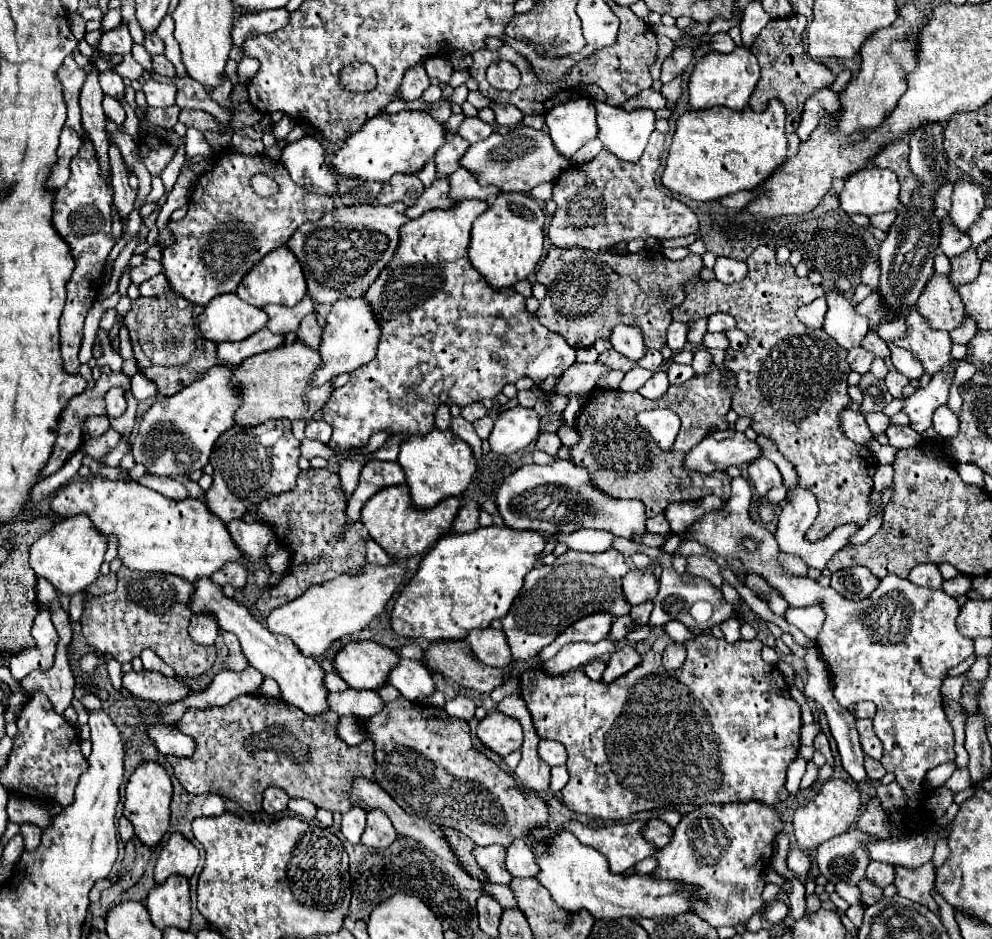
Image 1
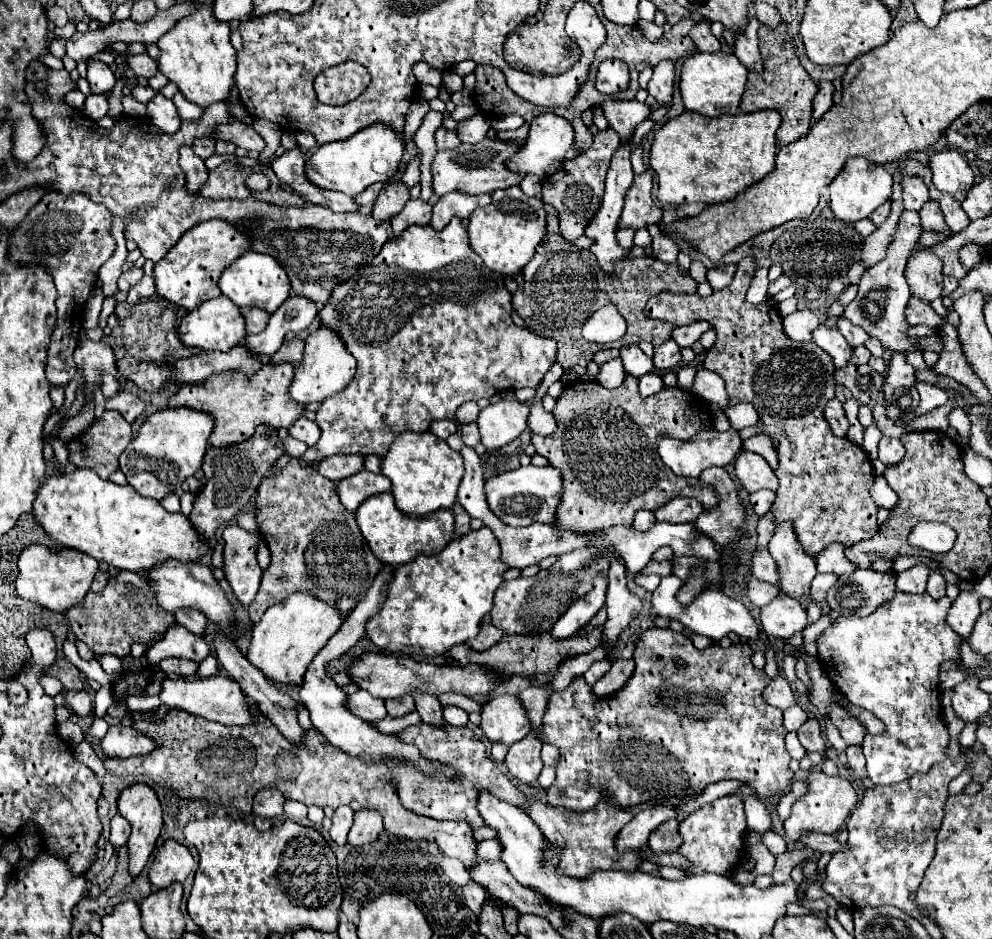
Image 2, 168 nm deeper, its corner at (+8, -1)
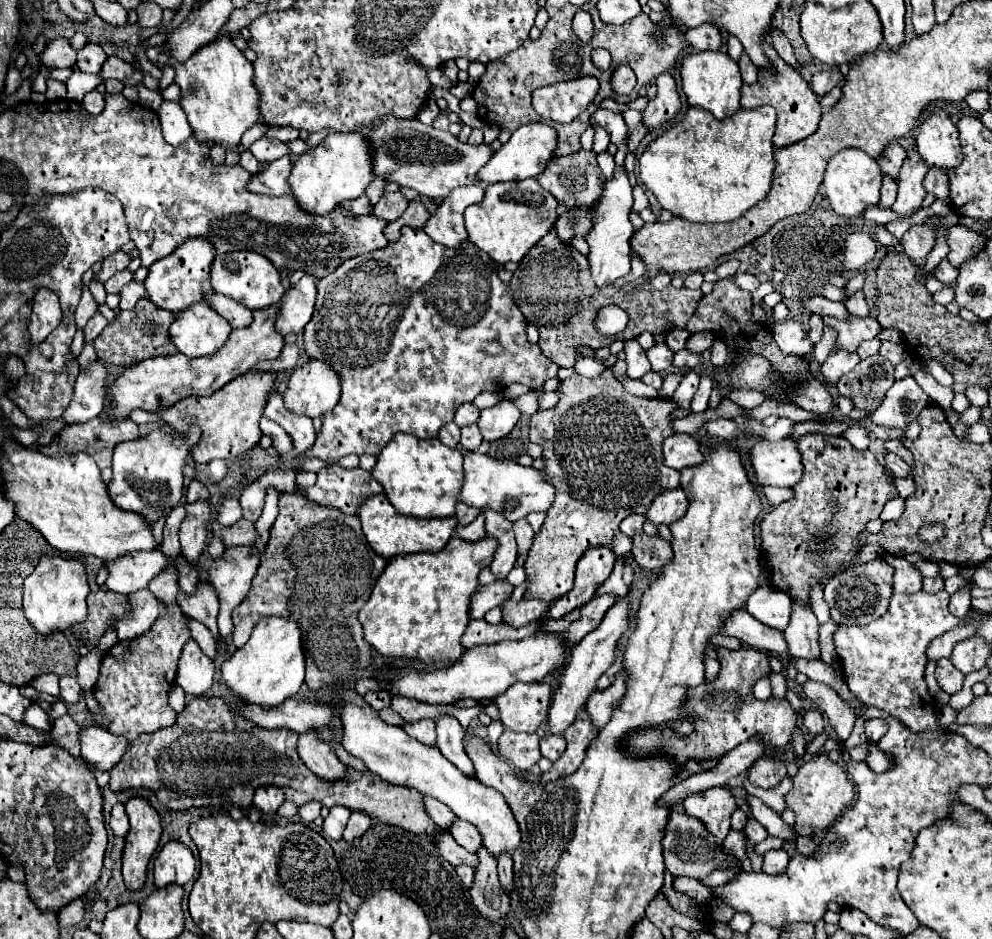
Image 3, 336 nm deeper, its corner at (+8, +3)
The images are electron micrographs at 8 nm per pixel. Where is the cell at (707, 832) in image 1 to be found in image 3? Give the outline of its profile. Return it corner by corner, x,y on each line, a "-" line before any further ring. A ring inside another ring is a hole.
709,788
697,794
689,794
683,800
685,812
703,820
707,824
707,830
723,842
731,824
729,818
737,810
735,798
727,788

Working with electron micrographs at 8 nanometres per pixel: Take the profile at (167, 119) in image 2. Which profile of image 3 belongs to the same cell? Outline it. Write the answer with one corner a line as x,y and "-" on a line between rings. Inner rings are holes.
163,102
159,108
159,120
163,126
163,138
171,146
183,144
193,132
187,124
187,116
183,116
183,108
177,102

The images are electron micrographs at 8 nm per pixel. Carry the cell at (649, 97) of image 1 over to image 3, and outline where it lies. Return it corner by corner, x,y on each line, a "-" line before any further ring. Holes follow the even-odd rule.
597,110
595,114
591,114
589,124
591,126
601,126
601,128
605,128
609,132
611,142
617,144
615,162
617,162
617,166
623,166
623,160
625,160
625,156
629,152
627,144
625,144
625,140
627,140
627,124
625,124
623,116
615,114
611,110

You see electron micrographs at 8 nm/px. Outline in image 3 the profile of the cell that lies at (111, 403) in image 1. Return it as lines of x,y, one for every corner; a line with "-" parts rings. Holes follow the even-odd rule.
93,418
89,422
83,424
69,424
65,426
51,444
43,444
39,446
39,452
47,454
47,456
65,456
65,454
75,454
75,452
87,452
89,456
93,456
93,460
97,462
97,466
103,468
111,468
111,456
113,456
113,448
119,442
127,442
127,440
137,440
141,438
139,426
131,420
119,420
119,424
99,424
99,418

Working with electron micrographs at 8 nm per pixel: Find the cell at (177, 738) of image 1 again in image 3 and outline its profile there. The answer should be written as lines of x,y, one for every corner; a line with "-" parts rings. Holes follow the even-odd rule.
89,726
81,730
81,758
95,770
109,772
121,760
127,742
111,736
103,726

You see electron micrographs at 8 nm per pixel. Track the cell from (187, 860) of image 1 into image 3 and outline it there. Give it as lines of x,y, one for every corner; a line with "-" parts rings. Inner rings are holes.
167,842
155,858
153,874
157,888
165,888
167,884
187,884
195,874
193,852
183,842

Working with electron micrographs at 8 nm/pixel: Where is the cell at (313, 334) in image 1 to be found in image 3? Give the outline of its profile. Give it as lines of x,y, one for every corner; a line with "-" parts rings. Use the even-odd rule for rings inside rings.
287,344
287,346
283,348
283,352
281,352
279,358
259,362
259,364
255,366
255,370
259,370
259,372
275,372
275,374
277,374
277,372
285,372
285,370
291,370
291,368
295,366
297,356
299,356
297,344

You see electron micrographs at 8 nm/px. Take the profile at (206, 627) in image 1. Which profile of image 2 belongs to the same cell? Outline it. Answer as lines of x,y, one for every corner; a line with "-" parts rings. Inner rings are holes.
175,626
167,630
167,636
147,650
149,664
159,664
165,656
183,656
201,662
209,654
209,644
203,636
191,634
185,626

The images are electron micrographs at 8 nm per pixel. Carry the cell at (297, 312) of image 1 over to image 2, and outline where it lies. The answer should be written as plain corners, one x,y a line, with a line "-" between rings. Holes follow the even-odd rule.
241,308
241,314
245,316
245,322
247,322
247,334
259,334
265,330
267,326
267,320
269,320
269,314
263,312
261,308

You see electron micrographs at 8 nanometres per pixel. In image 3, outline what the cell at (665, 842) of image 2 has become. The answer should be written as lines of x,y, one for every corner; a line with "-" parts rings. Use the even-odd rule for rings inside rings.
671,812
671,818
667,822
665,838
663,838
663,856
665,866
673,876
689,876
689,878
705,878
711,872
715,872
725,860
731,858
729,850
725,850
723,844
715,842
715,836
705,828
705,824
685,812

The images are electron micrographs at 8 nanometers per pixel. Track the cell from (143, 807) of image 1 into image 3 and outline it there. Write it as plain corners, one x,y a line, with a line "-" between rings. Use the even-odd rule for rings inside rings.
131,798
125,810
131,820
131,830
123,848
123,880
129,890
141,890
147,864
159,846
161,824
155,808
143,798

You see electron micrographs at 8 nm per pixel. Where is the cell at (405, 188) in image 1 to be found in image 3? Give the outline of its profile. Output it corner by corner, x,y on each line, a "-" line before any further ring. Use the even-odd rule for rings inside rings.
389,192
389,194
383,194
381,200
373,206
373,214
377,218
393,222
405,212
407,206
409,206
409,202
401,192

